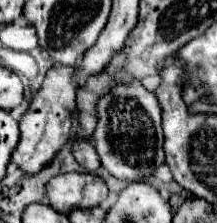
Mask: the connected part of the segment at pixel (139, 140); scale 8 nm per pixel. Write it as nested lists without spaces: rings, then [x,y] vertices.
[[[133,81],[131,85],[117,85],[109,95],[105,95],[99,101],[97,117],[99,117],[99,121],[97,121],[97,129],[95,129],[95,135],[93,135],[93,143],[95,143],[97,155],[101,157],[101,165],[111,175],[115,175],[117,179],[123,179],[123,181],[129,181],[129,183],[133,183],[133,181],[149,181],[153,177],[155,169],[165,163],[161,107],[159,107],[157,97],[153,93],[149,93],[139,81]]]

